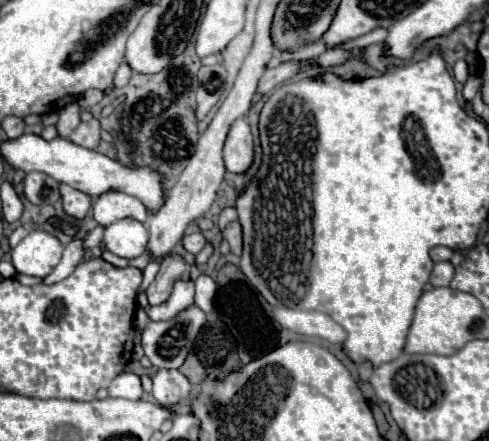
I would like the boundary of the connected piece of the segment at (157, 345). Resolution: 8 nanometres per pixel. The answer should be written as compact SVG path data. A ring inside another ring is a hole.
M190 305L168 321L150 321L142 333L142 347L150 363L158 369L178 369L192 343L206 323L206 313Z

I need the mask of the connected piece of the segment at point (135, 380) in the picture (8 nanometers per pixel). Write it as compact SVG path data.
M122 373L122 375L118 375L110 383L108 393L110 393L110 397L138 401L138 399L142 399L144 389L142 389L142 383L140 383L140 377L138 375L134 375L134 373Z

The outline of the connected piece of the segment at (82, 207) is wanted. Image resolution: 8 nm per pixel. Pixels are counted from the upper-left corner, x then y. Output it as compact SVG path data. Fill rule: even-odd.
M62 191L62 209L74 219L84 219L92 207L92 199L82 191Z

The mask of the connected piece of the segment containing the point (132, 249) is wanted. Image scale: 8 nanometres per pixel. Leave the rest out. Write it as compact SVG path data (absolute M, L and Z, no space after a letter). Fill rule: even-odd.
M120 219L106 227L104 247L114 255L134 259L148 247L148 231L136 219Z

